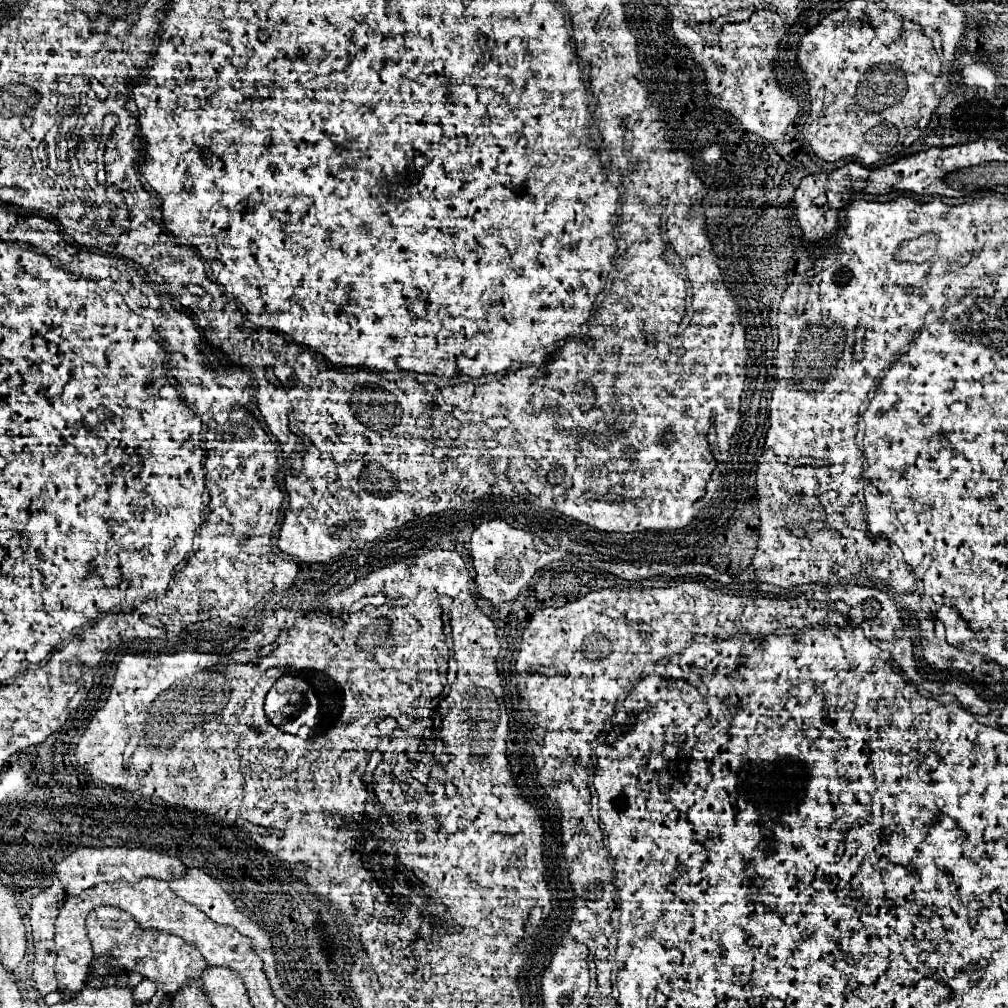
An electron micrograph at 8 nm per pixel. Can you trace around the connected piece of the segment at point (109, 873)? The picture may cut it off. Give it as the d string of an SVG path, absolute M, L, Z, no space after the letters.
M116 845L116 847L80 847L54 865L54 873L60 879L60 883L64 885L68 895L78 895L84 889L94 887L104 881L106 883L116 883L116 881L134 883L144 877L170 881L170 879L184 875L184 871L186 871L186 867L182 865L182 861L178 861L178 857L170 857L170 855L140 849L140 847L120 847L120 845Z

